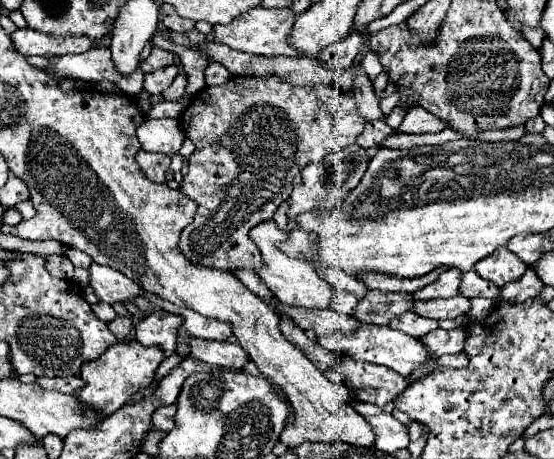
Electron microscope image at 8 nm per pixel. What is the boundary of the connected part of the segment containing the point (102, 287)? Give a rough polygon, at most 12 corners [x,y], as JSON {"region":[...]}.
{"region":[[93,262],[91,288],[101,302],[129,302],[141,294],[131,278]]}

